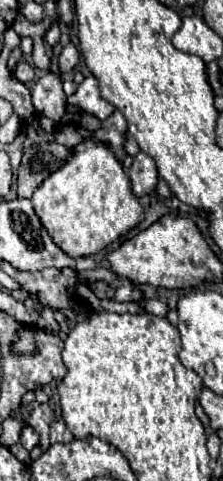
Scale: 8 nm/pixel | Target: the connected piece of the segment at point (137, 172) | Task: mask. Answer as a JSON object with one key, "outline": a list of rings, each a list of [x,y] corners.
{"outline":[[[137,153],[133,157],[133,165],[129,169],[129,179],[131,179],[131,189],[137,197],[153,193],[155,185],[159,181],[155,161],[145,153]]]}

